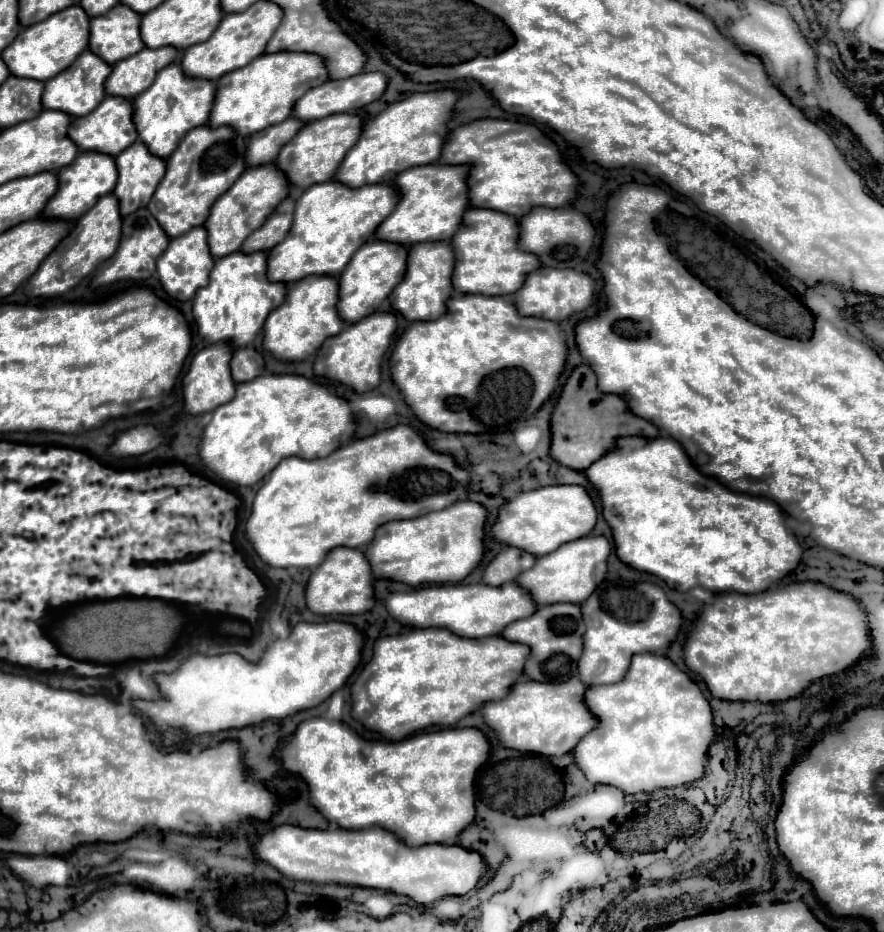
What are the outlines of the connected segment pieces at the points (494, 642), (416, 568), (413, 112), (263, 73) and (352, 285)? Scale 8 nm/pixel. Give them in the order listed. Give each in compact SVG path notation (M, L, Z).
M410 629L394 637L380 637L374 641L372 659L362 667L356 681L350 685L352 717L366 729L378 731L390 741L404 739L430 725L450 727L464 715L478 709L484 701L500 701L500 697L508 693L508 685L522 675L524 657L528 657L528 649L524 649L524 645L512 645L500 635L462 639L448 633L448 629Z
M456 501L424 517L380 525L374 539L364 549L364 557L370 563L374 577L402 581L408 585L458 583L482 561L484 521L486 509L480 503Z
M452 89L414 93L408 99L390 103L382 113L364 125L360 139L346 153L332 179L346 187L388 185L388 181L392 181L392 177L404 169L436 163L440 157L440 147L448 133L446 121L452 115L454 103L456 93Z
M272 53L272 55L260 55L254 61L250 61L246 67L236 69L232 73L226 73L216 81L216 97L210 111L208 127L232 127L238 135L248 137L252 133L258 133L270 125L276 125L284 119L288 119L292 113L292 101L300 97L300 93L306 93L308 89L322 85L328 81L324 59L312 53Z
M368 241L354 253L338 277L336 311L344 323L356 323L362 317L376 313L386 303L388 289L396 285L396 273L400 273L400 265L404 265L404 253L408 253L404 245L388 245L386 241Z

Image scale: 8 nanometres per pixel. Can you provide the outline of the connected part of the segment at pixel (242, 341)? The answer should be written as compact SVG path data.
M256 251L252 255L246 253L230 253L228 257L220 257L210 271L210 281L204 289L198 289L192 305L194 323L198 335L210 343L226 341L230 347L246 347L260 333L260 325L264 325L264 317L280 301L284 301L286 287L268 283L264 277L264 253Z

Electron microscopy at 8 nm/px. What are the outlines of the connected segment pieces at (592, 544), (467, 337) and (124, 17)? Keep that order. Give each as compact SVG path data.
M594 535L580 537L576 541L564 543L560 549L544 557L536 557L536 563L530 569L522 571L516 577L516 583L526 593L530 593L530 597L538 607L552 603L580 603L584 601L584 597L588 597L588 593L592 593L592 589L596 589L596 585L600 585L600 581L604 581L608 555L610 555L610 543L606 537L594 537Z
M456 293L446 301L446 313L438 317L436 321L424 321L424 323L412 323L396 341L392 355L390 355L390 375L396 387L400 389L406 405L414 411L414 415L428 427L444 431L444 433L474 433L474 435L496 435L502 431L514 431L518 427L524 427L526 419L534 415L542 403L550 397L550 393L558 385L558 377L562 373L562 367L566 363L566 341L562 333L558 331L558 325L554 321L538 319L538 317L520 317L516 313L516 307L512 305L510 297L484 297L484 295L462 295Z
M124 5L112 7L106 15L90 21L88 49L108 65L138 53L144 47L140 41L140 15Z

